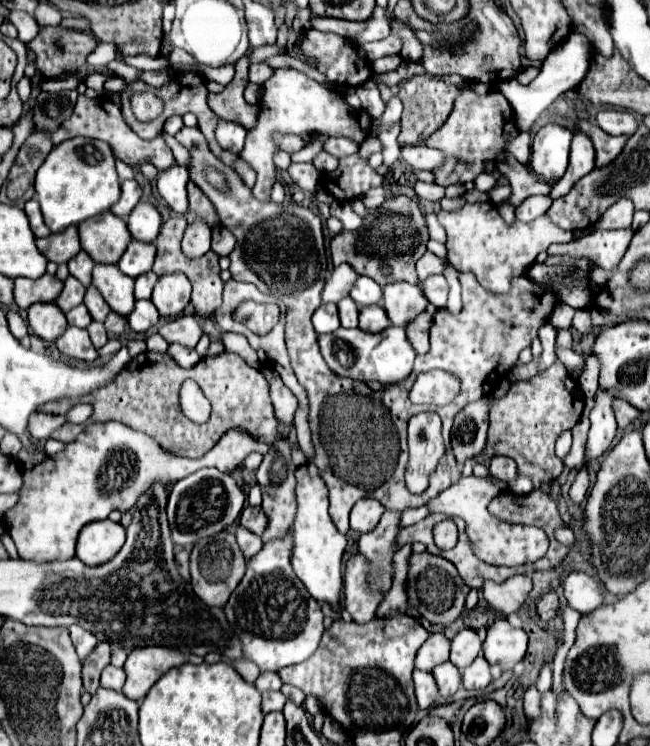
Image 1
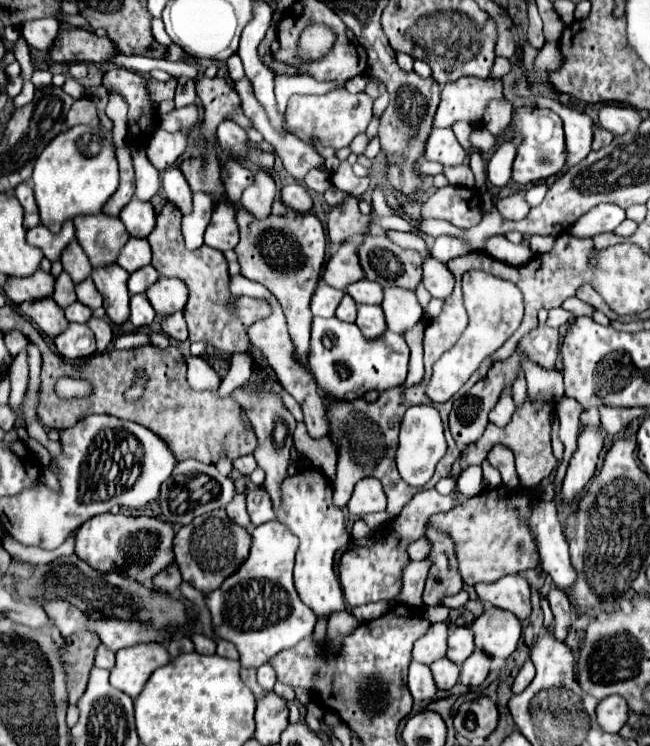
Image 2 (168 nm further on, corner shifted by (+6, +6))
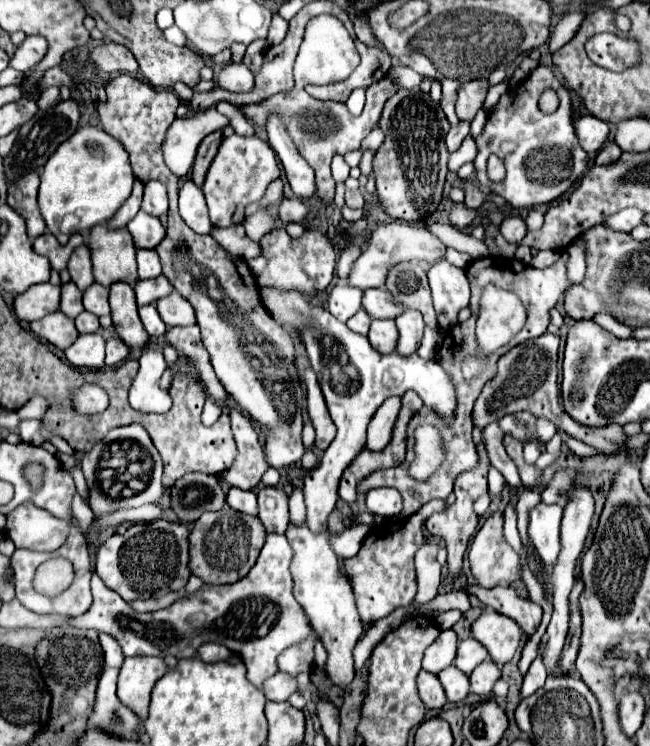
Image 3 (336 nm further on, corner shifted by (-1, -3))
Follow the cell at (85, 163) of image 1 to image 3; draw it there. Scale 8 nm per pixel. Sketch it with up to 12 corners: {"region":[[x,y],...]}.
{"region":[[83,126],[47,160],[49,232],[107,222],[135,176],[123,144]]}

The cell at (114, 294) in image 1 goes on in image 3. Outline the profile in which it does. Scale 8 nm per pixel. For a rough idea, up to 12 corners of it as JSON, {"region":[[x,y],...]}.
{"region":[[109,288],[117,336],[131,350],[149,342],[139,320],[133,288]]}

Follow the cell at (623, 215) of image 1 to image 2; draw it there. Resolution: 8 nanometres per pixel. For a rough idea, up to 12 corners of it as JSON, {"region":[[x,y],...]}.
{"region":[[598,205],[572,225],[576,237],[594,237],[614,231],[624,209]]}

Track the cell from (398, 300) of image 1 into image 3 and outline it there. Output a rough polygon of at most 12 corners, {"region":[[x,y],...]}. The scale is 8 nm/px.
{"region":[[405,310],[395,318],[397,352],[411,356],[423,338],[423,316]]}

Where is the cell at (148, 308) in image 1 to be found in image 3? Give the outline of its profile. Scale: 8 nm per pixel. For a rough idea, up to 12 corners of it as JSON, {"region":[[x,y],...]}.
{"region":[[153,304],[141,306],[139,316],[151,338],[167,332]]}

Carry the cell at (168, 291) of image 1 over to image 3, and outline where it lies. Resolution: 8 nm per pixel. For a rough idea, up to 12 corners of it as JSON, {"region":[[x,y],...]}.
{"region":[[179,292],[159,298],[167,326],[195,324],[193,308]]}

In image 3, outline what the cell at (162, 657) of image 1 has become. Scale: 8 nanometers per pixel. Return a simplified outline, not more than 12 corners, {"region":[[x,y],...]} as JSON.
{"region":[[125,658],[117,696],[147,718],[161,658]]}

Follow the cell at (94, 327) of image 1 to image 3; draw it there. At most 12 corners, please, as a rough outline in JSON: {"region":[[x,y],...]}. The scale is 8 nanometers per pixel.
{"region":[[117,336],[107,340],[107,366],[123,362],[129,348]]}

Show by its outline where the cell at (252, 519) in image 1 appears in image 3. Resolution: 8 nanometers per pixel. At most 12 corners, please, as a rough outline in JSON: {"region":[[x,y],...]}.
{"region":[[259,490],[259,518],[267,532],[289,526],[287,492]]}

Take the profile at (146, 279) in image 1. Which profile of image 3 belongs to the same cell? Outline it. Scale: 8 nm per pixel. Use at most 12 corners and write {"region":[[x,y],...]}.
{"region":[[165,276],[135,284],[139,306],[153,304],[171,292]]}

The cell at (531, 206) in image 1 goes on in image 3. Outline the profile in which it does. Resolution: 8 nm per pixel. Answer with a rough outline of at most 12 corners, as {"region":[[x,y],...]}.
{"region":[[519,216],[503,220],[499,232],[507,242],[519,244],[527,226]]}

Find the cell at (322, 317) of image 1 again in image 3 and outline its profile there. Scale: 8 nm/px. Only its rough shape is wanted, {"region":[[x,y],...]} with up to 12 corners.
{"region":[[337,284],[329,294],[329,312],[347,322],[361,308],[363,290]]}

